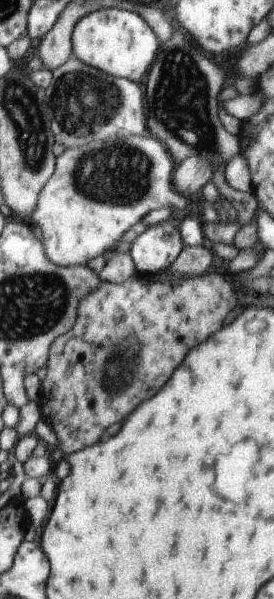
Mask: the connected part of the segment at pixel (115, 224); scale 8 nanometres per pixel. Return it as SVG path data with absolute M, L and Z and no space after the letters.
M143 135L105 141L96 139L87 145L63 151L57 157L57 169L39 193L37 209L29 217L31 223L41 229L49 261L57 267L87 266L95 257L113 249L125 232L151 210L170 207L186 209L189 200L173 189L173 171L177 167L162 141Z

